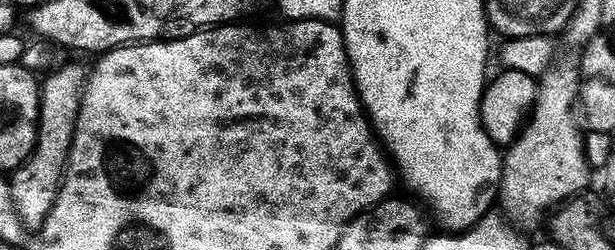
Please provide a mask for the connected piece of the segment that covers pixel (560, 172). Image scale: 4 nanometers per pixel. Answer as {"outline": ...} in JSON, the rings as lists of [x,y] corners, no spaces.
{"outline":[[[559,64],[539,77],[536,103],[519,136],[507,145],[502,156],[498,204],[504,207],[503,215],[520,230],[536,228],[539,224],[541,227],[553,209],[587,189],[584,187],[590,169],[584,156],[586,136],[583,131],[580,133],[578,119],[582,76],[575,67]]]}

